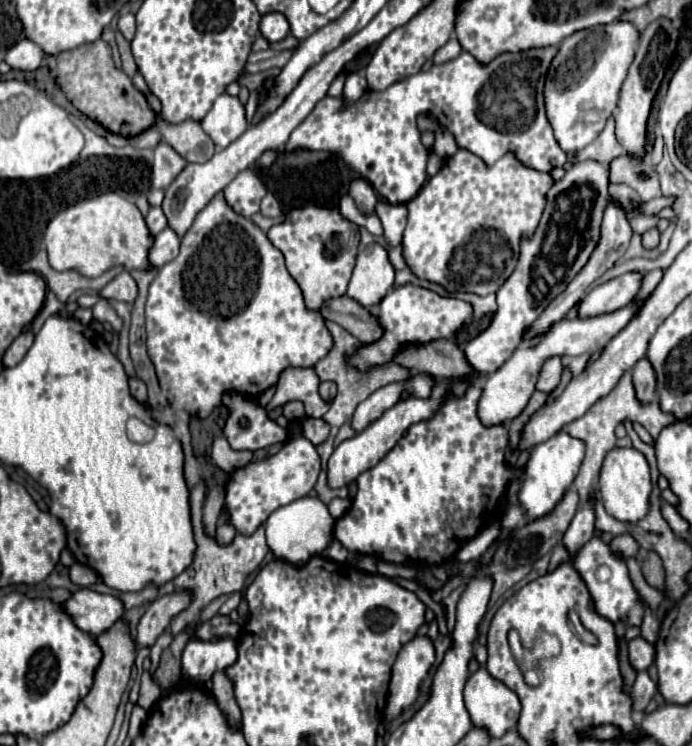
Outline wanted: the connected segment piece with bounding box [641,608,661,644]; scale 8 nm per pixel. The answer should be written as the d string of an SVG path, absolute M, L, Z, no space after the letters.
M647 608L647 612L645 612L645 618L643 618L643 624L641 624L641 636L647 640L647 642L655 642L657 640L657 634L659 634L659 620L655 620L653 618L653 614L649 612L649 608Z

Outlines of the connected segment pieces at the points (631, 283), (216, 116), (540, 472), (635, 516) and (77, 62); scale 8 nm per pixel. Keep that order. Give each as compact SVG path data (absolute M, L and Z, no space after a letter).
M625 272L601 286L595 286L581 300L579 316L587 318L587 316L597 316L601 312L613 312L617 308L623 308L635 298L635 294L641 288L641 282L643 282L641 272Z
M227 92L217 96L211 110L199 124L219 148L227 148L249 126L245 118L245 106L237 96L231 96Z
M557 432L547 442L541 442L535 448L531 448L529 460L525 464L525 478L517 494L519 504L525 510L527 522L547 516L557 506L557 502L567 492L567 488L573 484L579 472L579 466L583 462L583 456L585 456L585 442L569 436L567 432Z
M613 448L601 466L599 472L599 494L605 504L605 510L621 520L621 522L637 522L643 520L649 512L649 496L651 496L651 472L645 456L635 448Z
M97 40L83 44L75 50L57 54L57 78L67 100L85 116L101 124L105 130L123 136L137 136L155 124L155 112L149 108L145 96L133 86L131 78L115 68L111 48L107 42Z

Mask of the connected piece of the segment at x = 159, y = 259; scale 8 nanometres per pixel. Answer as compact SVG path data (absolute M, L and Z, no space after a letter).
M165 228L155 236L155 244L149 250L149 262L155 268L161 268L165 262L173 260L179 252L181 246L181 236L177 236L177 232L173 232L173 228Z

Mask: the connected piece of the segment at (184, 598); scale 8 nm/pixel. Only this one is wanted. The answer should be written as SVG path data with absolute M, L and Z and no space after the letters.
M179 590L151 602L147 606L145 614L141 616L141 620L137 624L137 630L133 634L135 644L151 648L155 644L155 640L163 634L163 630L169 626L171 618L175 614L179 614L187 604L189 604L189 594L179 592Z

